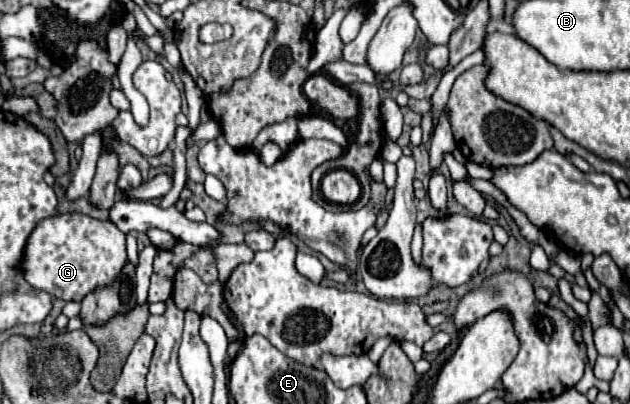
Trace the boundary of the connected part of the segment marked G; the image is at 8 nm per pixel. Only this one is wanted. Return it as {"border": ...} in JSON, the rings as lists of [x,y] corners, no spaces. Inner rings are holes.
{"border":[[[58,214],[38,222],[32,230],[18,270],[36,290],[44,290],[64,302],[82,302],[96,288],[112,286],[126,262],[126,234],[110,220],[96,220],[84,214]]]}

